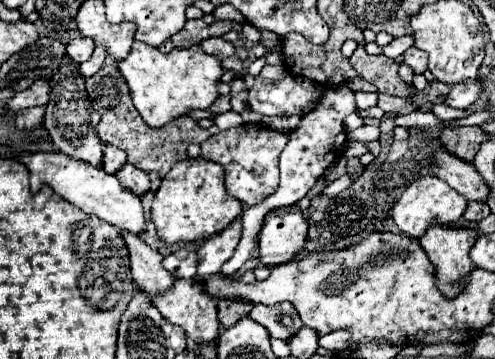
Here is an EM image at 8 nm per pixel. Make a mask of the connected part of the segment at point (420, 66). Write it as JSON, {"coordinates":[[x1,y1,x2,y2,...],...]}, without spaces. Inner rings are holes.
{"coordinates":[[410,47,410,49,404,53,404,63,406,63,408,67,412,67,414,73,424,73,424,71,428,69,428,67,426,67,428,55,426,55,424,51,416,49,416,47]]}

